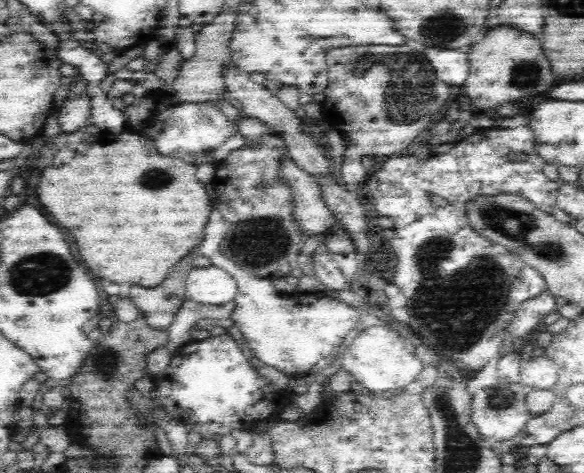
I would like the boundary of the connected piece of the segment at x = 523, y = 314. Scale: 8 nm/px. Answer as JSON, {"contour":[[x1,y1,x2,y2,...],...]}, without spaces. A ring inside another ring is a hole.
{"contour":[[546,289,537,297,522,303,516,317,508,326,504,335,510,334,513,337,523,338,528,333,531,333,547,315,557,311,558,306,555,303,555,299,556,297]]}

